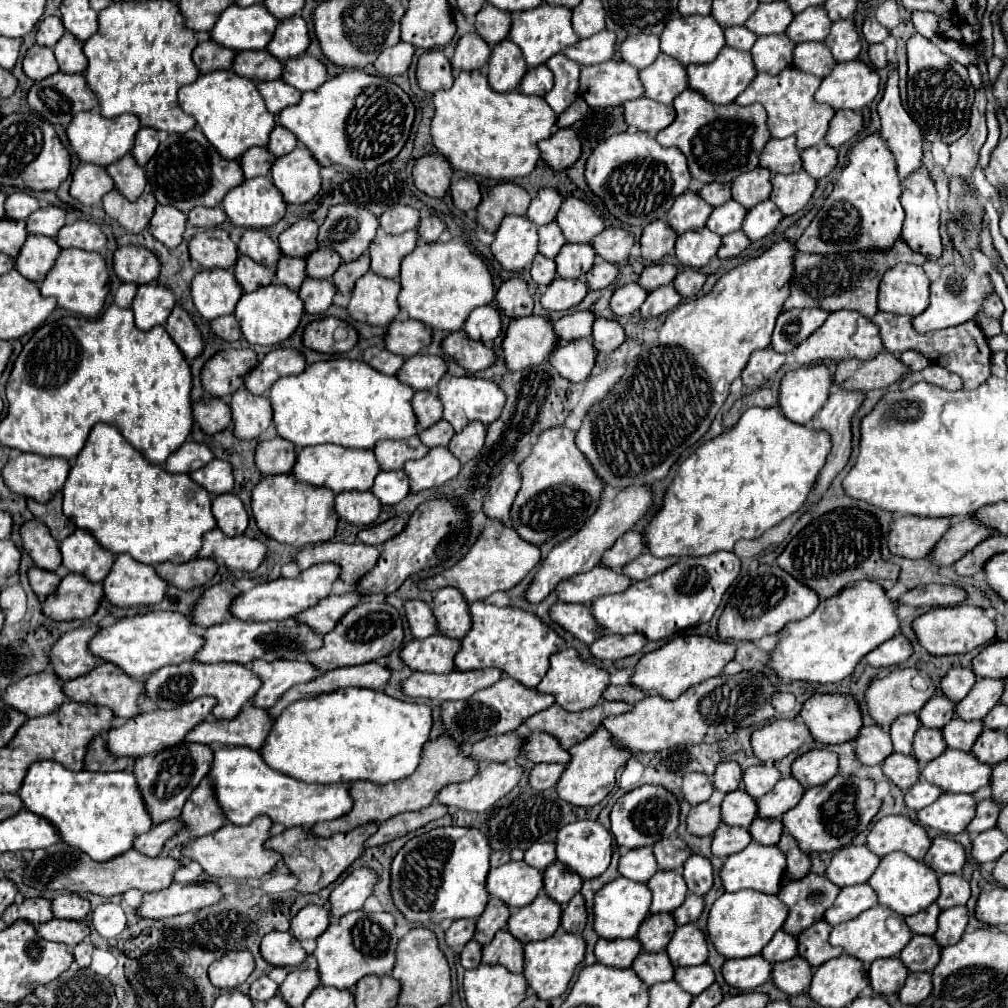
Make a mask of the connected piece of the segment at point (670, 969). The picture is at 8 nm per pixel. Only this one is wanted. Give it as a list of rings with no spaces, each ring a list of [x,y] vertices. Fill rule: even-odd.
[[[642,952],[634,960],[632,968],[642,978],[642,982],[648,986],[674,978],[674,966],[670,964],[670,958],[666,956],[666,952],[656,952],[656,954]]]

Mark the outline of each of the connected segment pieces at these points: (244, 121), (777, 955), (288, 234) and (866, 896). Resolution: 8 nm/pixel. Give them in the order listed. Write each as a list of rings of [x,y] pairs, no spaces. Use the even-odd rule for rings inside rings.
[[[214,70],[202,74],[196,82],[178,90],[180,108],[196,118],[204,136],[220,152],[222,158],[236,160],[252,146],[266,146],[268,134],[274,128],[274,114],[268,112],[256,84],[234,70]]]
[[[778,930],[774,934],[774,938],[770,940],[770,944],[762,950],[762,956],[772,964],[782,962],[782,960],[790,960],[796,954],[798,954],[798,938],[790,936],[784,930]]]
[[[298,220],[280,234],[280,248],[284,256],[308,256],[318,248],[318,224],[314,220]]]
[[[856,884],[850,888],[842,888],[834,906],[824,914],[824,920],[832,926],[856,918],[860,912],[878,904],[878,894],[870,888],[870,884]]]

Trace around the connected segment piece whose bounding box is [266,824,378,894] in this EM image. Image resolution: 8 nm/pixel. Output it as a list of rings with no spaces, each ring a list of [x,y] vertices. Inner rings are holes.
[[[364,824],[344,834],[334,834],[330,838],[318,838],[318,836],[312,836],[310,832],[306,834],[302,828],[290,828],[278,836],[268,838],[266,848],[278,852],[284,864],[288,866],[288,870],[298,878],[298,884],[294,886],[296,892],[314,894],[326,888],[328,884],[332,884],[364,852],[366,838],[374,834],[376,830],[378,830],[376,824]]]

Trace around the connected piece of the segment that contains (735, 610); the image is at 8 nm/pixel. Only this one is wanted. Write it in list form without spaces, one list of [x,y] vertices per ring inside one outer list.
[[[760,564],[754,572],[748,572],[742,578],[738,578],[738,582],[734,584],[730,598],[722,610],[716,630],[722,640],[754,642],[766,634],[780,632],[788,622],[810,616],[816,610],[818,602],[820,602],[820,598],[814,590],[798,584],[798,580],[788,576],[776,564],[774,566]]]

